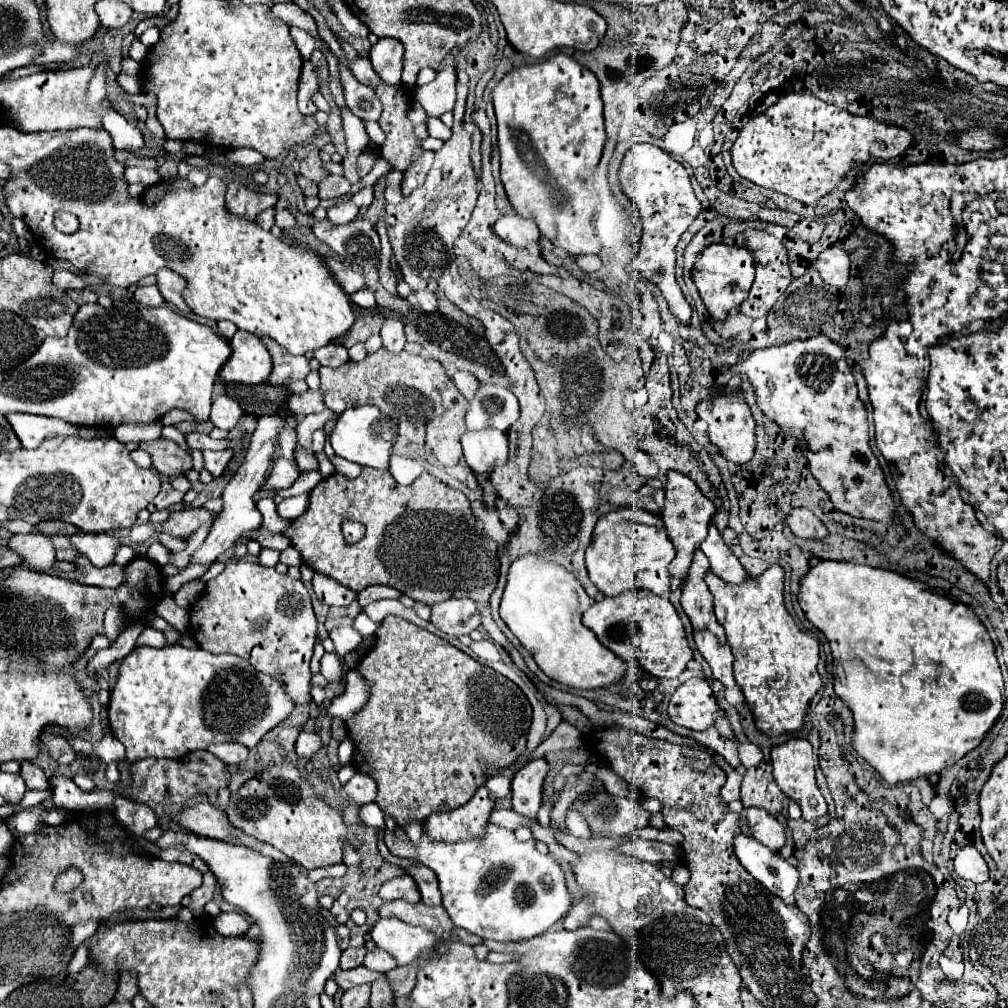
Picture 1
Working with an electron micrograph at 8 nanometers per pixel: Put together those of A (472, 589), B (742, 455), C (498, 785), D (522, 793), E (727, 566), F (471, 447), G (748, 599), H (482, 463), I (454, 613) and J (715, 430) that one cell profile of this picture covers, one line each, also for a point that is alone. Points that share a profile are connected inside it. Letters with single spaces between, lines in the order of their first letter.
A
B J
C
D
E
F H
G
I

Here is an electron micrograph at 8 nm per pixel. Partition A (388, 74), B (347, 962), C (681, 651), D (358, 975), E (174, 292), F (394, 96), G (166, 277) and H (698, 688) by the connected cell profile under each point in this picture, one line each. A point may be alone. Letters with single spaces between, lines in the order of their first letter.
A
B
C
D
E G
F
H

